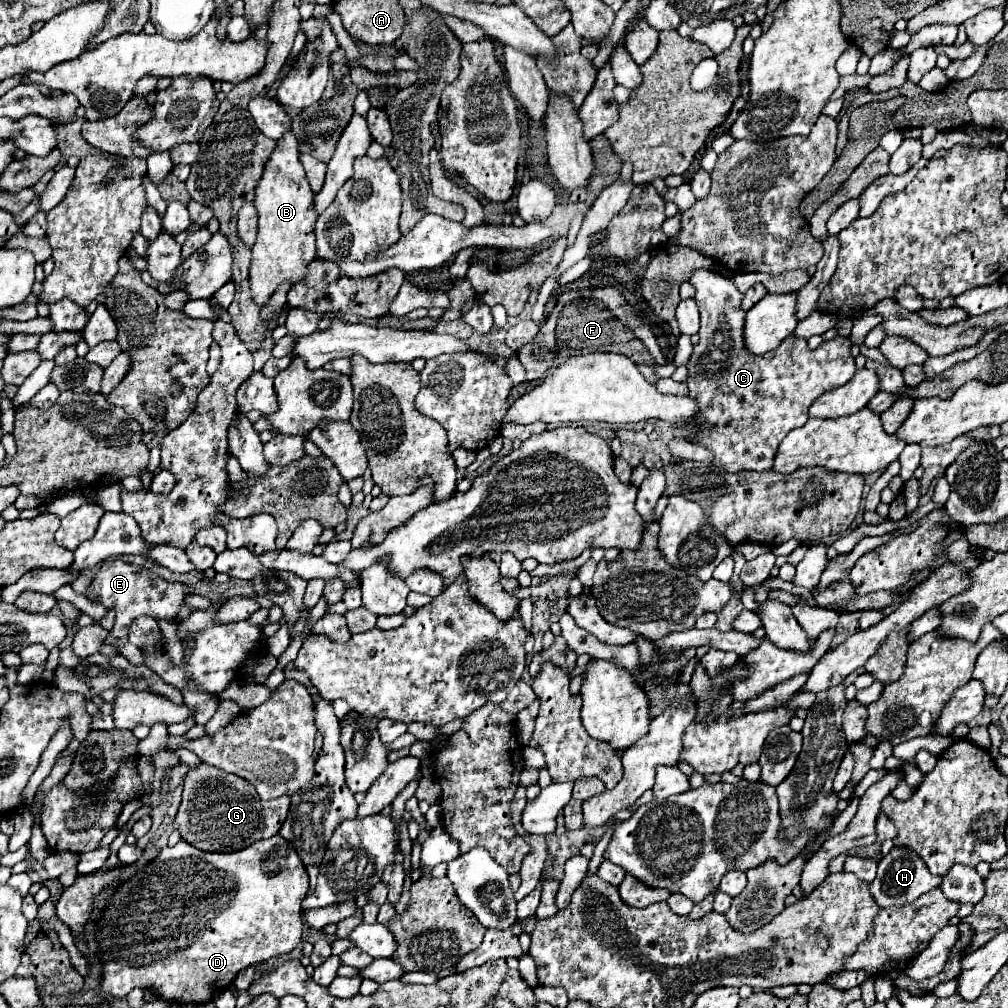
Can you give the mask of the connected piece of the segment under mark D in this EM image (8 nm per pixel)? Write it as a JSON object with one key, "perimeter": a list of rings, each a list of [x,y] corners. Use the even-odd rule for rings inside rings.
{"perimeter":[[[276,834],[268,840],[254,842],[252,846],[238,850],[238,852],[232,852],[232,854],[204,852],[204,850],[190,846],[184,840],[180,840],[176,846],[166,846],[142,870],[138,870],[134,876],[130,876],[126,882],[122,882],[120,888],[106,900],[106,908],[102,910],[100,920],[96,922],[96,926],[98,926],[98,934],[96,934],[98,958],[100,958],[100,966],[102,966],[100,990],[110,998],[124,998],[132,988],[144,988],[144,990],[154,992],[158,998],[162,998],[166,1002],[206,1004],[206,1002],[218,998],[224,990],[228,990],[230,984],[234,982],[234,978],[242,970],[246,970],[248,966],[252,966],[256,962],[266,962],[266,960],[280,956],[280,954],[288,954],[294,946],[300,944],[302,930],[304,930],[300,904],[302,904],[304,896],[308,894],[308,888],[310,888],[308,874],[306,874],[304,864],[300,862],[300,856],[296,854],[296,850],[292,850],[292,846],[288,846],[288,840],[284,840],[280,834]]]}

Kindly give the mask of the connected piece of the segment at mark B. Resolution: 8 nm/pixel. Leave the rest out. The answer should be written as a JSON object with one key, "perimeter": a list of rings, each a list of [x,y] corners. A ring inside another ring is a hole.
{"perimeter":[[[292,130],[284,138],[276,140],[276,150],[270,154],[264,174],[254,190],[254,206],[258,212],[258,234],[252,246],[252,264],[250,264],[250,292],[256,304],[264,306],[274,294],[276,286],[282,280],[290,284],[304,278],[306,266],[316,258],[314,242],[314,222],[318,218],[312,210],[314,192],[306,180],[304,168],[300,164],[298,138]]]}

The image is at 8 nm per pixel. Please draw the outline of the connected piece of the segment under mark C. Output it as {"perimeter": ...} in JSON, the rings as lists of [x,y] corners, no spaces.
{"perimeter":[[[694,270],[688,282],[690,282],[690,284],[694,286],[694,290],[696,290],[694,300],[696,300],[696,304],[698,304],[698,310],[700,310],[700,320],[702,320],[702,324],[700,324],[700,332],[698,332],[700,342],[694,346],[694,352],[692,352],[692,356],[690,356],[688,364],[686,364],[686,368],[688,368],[688,378],[686,378],[686,384],[688,384],[688,390],[690,390],[690,392],[688,392],[688,396],[690,396],[692,400],[696,400],[696,402],[698,402],[698,406],[700,406],[700,418],[704,418],[704,434],[700,434],[700,442],[694,442],[694,444],[700,444],[700,446],[704,446],[704,448],[712,450],[712,452],[714,452],[712,464],[714,464],[716,468],[726,470],[726,472],[742,472],[742,470],[770,470],[770,468],[772,468],[772,458],[774,458],[774,454],[776,454],[776,450],[778,450],[778,444],[786,438],[786,434],[788,434],[790,430],[800,428],[800,426],[804,426],[804,424],[806,424],[806,420],[808,420],[808,406],[810,406],[810,404],[812,404],[812,402],[814,402],[820,394],[824,394],[824,392],[828,392],[828,390],[832,390],[832,388],[838,388],[838,386],[846,384],[846,382],[854,376],[856,366],[854,366],[854,358],[852,358],[852,354],[850,354],[852,342],[850,342],[850,338],[838,336],[838,338],[834,338],[834,340],[822,342],[816,350],[808,350],[806,340],[796,338],[796,336],[788,336],[788,338],[782,342],[782,346],[778,346],[776,350],[766,352],[766,354],[762,354],[762,356],[754,356],[754,354],[750,354],[750,352],[744,348],[744,342],[742,342],[742,328],[744,328],[744,316],[746,316],[746,312],[740,308],[742,292],[736,288],[736,284],[732,282],[732,278],[726,278],[726,276],[718,274],[718,272],[712,272],[712,270]]]}

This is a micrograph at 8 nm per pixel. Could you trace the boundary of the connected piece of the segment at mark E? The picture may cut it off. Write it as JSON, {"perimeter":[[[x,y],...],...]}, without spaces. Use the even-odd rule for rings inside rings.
{"perimeter":[[[106,560],[100,570],[96,572],[92,584],[86,590],[86,598],[90,602],[94,602],[98,596],[98,602],[108,608],[108,610],[116,610],[116,622],[114,628],[108,632],[106,636],[106,644],[110,646],[124,646],[128,642],[128,632],[130,626],[134,622],[134,618],[138,616],[150,616],[156,620],[178,620],[178,610],[184,604],[184,598],[190,596],[194,590],[194,586],[190,584],[182,584],[182,582],[166,582],[164,578],[160,578],[156,572],[122,562],[122,560]]]}

